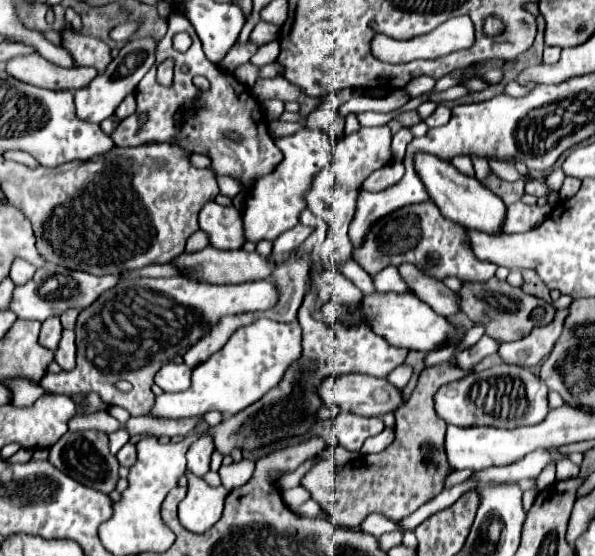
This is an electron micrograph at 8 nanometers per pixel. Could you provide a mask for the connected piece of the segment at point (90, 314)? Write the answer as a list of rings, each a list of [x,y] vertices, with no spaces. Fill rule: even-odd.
[[[139,277],[139,279],[123,279],[119,285],[109,289],[107,293],[99,295],[99,301],[95,305],[89,305],[83,309],[75,323],[75,335],[77,335],[77,367],[73,371],[61,371],[57,375],[45,373],[41,379],[41,387],[45,393],[57,393],[57,395],[79,395],[79,393],[99,393],[99,397],[107,405],[117,405],[129,411],[129,415],[145,415],[151,411],[151,405],[155,405],[155,395],[151,391],[153,375],[159,371],[161,365],[173,361],[177,355],[183,355],[191,345],[195,345],[223,315],[237,315],[247,311],[265,311],[277,303],[277,289],[271,285],[271,281],[247,281],[239,285],[211,285],[211,283],[197,283],[187,281],[185,277]],[[119,379],[125,379],[133,385],[129,393],[121,393],[115,389],[115,383]]]

